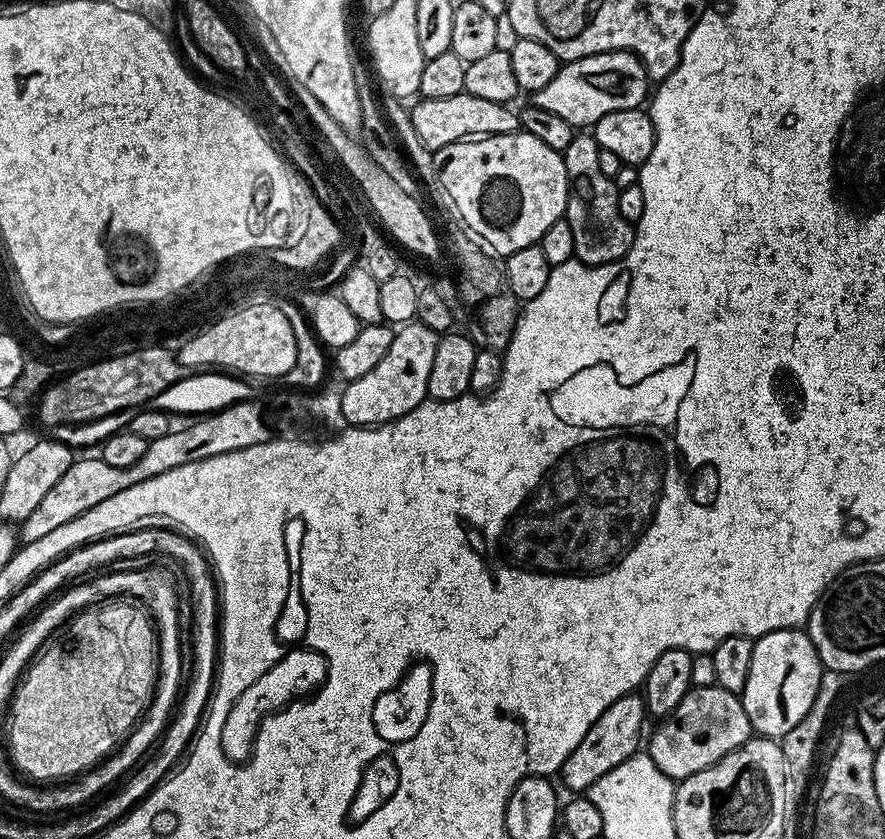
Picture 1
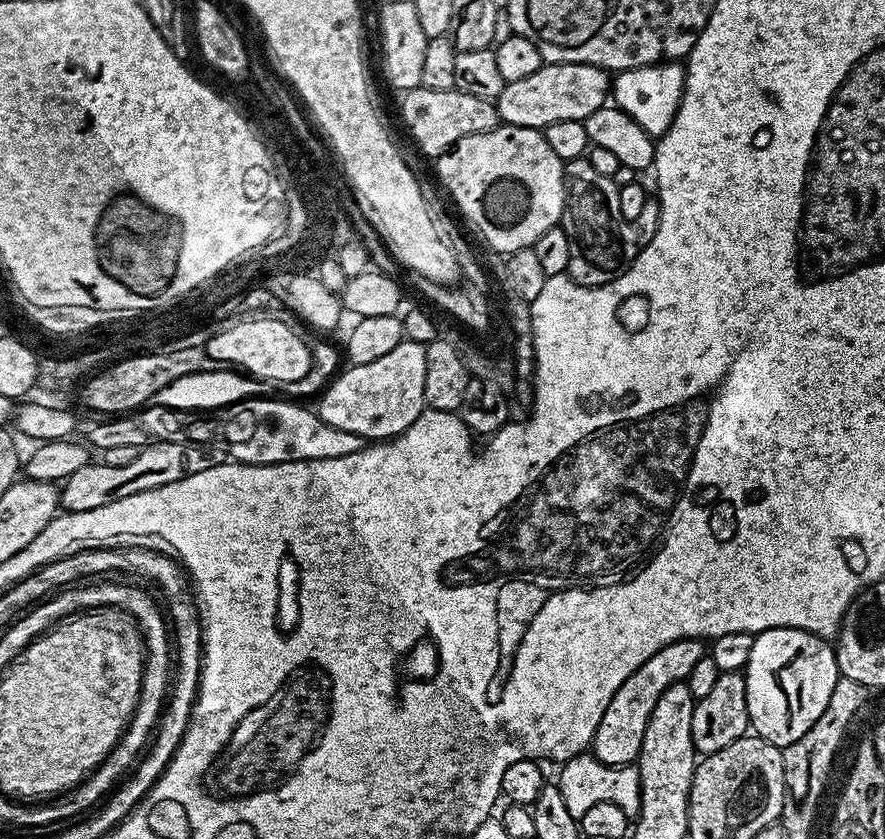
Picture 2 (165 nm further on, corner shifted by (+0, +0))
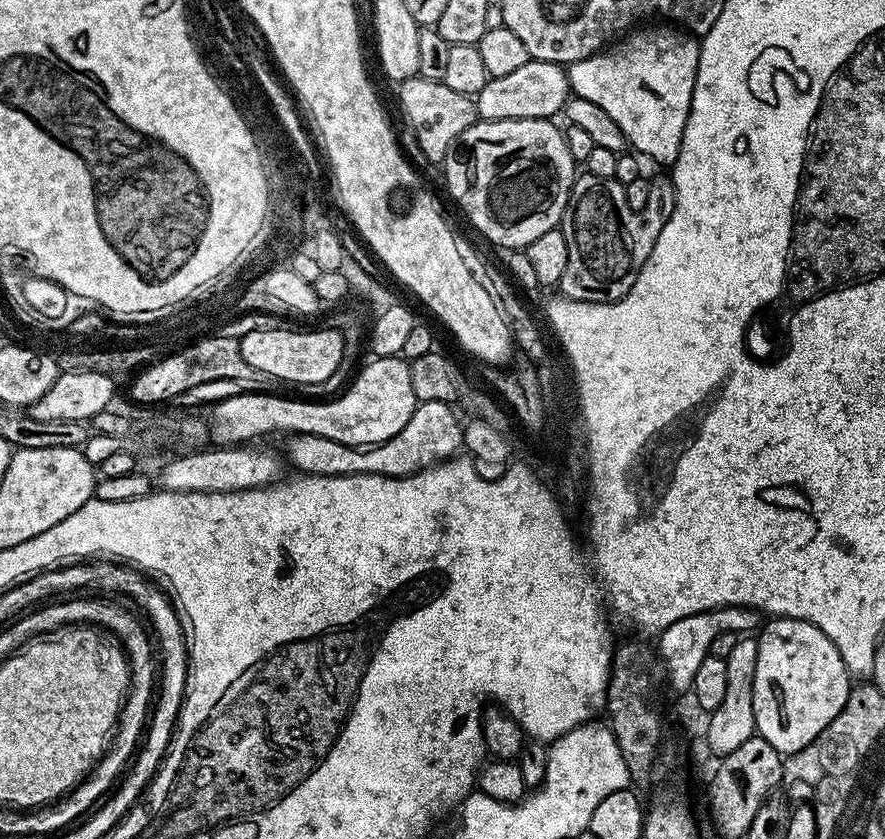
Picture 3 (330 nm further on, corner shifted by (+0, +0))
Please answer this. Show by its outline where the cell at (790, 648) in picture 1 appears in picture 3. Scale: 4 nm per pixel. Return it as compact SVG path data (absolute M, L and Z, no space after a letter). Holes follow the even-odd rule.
M772 618L759 629L758 639L758 666L754 670L754 718L756 732L770 746L774 746L781 754L791 754L810 746L814 738L818 738L842 714L842 706L846 706L846 698L850 691L850 673L842 662L842 654L818 630L816 624L805 620L786 620Z

